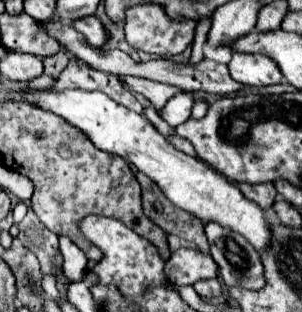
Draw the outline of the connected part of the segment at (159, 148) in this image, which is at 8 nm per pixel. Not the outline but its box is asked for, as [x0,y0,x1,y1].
[20,89,270,253]

